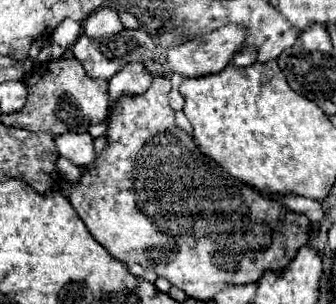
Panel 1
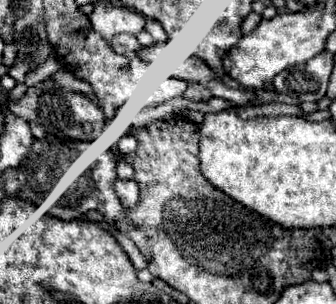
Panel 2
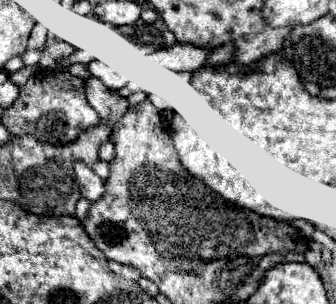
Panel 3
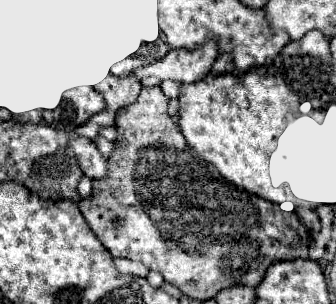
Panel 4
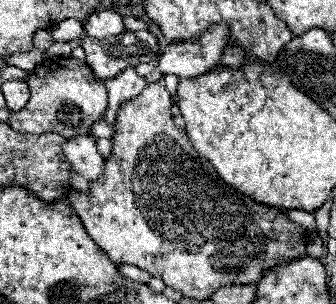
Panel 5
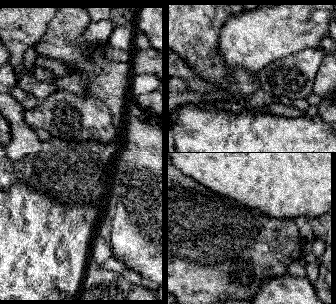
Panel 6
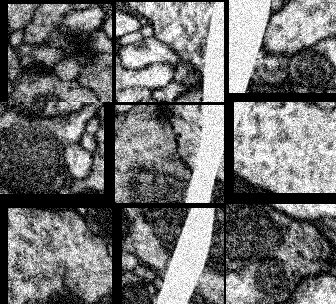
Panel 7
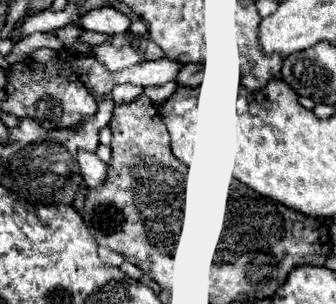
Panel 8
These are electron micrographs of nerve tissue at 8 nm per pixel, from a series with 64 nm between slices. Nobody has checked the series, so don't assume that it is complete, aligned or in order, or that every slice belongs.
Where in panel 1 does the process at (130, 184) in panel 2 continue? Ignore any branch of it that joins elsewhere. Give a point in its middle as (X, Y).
(77, 147)

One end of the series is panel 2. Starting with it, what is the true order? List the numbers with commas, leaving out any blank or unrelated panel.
2, 6, 7, 8, 3, 4, 5, 1

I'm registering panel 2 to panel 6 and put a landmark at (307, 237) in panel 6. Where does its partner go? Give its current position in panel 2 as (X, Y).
(324, 242)

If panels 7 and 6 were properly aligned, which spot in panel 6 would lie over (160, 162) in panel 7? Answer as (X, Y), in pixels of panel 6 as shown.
(146, 152)

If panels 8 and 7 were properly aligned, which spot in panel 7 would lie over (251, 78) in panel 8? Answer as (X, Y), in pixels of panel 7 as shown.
(261, 72)

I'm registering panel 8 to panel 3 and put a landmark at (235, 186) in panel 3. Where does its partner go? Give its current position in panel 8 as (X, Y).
(264, 175)

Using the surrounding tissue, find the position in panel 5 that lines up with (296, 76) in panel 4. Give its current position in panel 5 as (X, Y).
(299, 75)

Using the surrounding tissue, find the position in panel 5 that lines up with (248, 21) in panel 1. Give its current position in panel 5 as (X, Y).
(244, 13)

